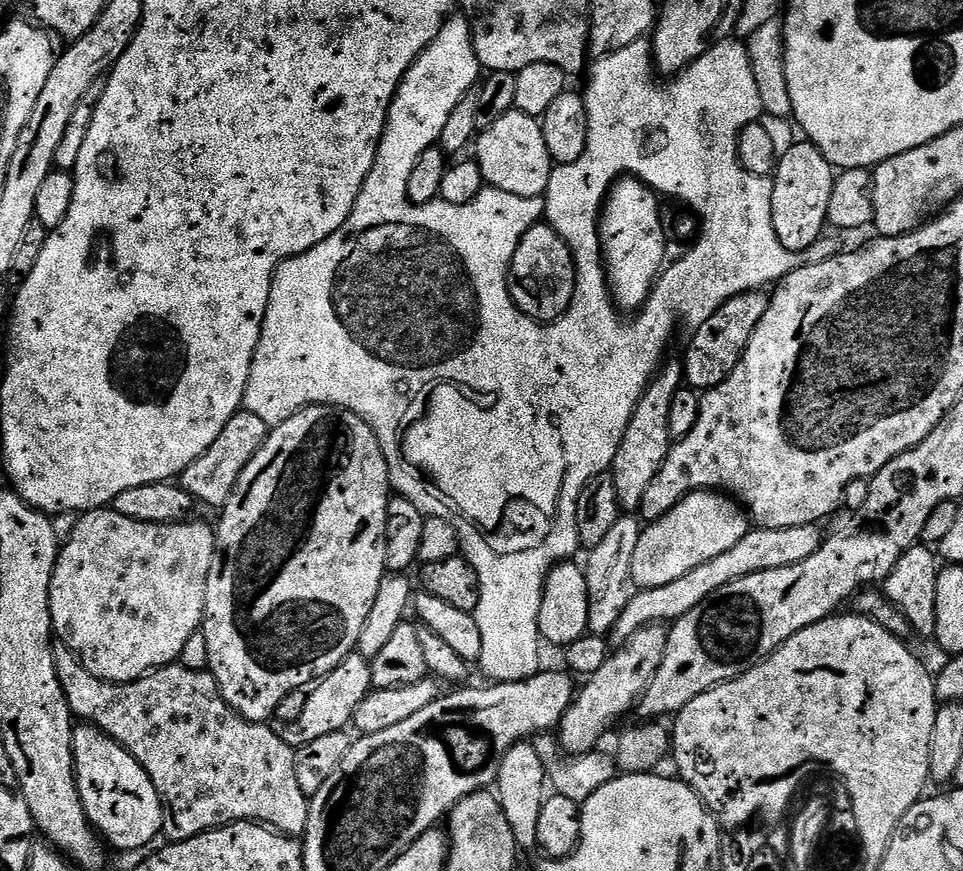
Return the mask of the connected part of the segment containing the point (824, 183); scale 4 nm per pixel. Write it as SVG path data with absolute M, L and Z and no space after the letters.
M803 143L792 144L785 152L783 149L772 176L774 234L778 234L778 242L782 242L782 246L786 246L786 250L793 254L801 254L807 248L814 247L824 228L829 227L830 196L834 194L834 182L837 178L832 164L815 144Z

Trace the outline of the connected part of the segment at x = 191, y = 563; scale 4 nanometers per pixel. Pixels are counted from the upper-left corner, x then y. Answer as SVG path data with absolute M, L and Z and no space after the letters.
M111 507L97 508L83 513L78 526L74 526L74 534L70 539L63 541L60 557L56 560L56 569L50 582L52 627L55 635L76 653L77 658L86 666L86 670L90 670L90 674L115 684L129 684L132 680L140 680L149 672L155 672L157 668L167 668L168 665L177 663L182 654L182 646L186 646L186 641L201 631L208 579L216 557L216 533L211 523L208 525L206 521L196 519L185 518L174 524L151 524L126 518L122 514L113 512Z

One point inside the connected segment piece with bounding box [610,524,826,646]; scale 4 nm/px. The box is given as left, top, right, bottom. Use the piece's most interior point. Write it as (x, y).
(763, 548)

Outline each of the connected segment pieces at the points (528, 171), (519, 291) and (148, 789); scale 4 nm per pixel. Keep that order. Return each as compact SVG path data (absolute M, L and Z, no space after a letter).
M515 110L498 118L494 126L483 129L477 135L474 159L484 174L485 185L506 190L506 194L518 194L522 198L543 196L554 167L552 155L546 146L543 123L537 117Z
M546 222L535 224L518 242L518 250L514 250L512 270L508 273L508 289L516 305L530 318L541 322L559 320L568 311L576 299L576 267L572 261L566 242Z
M77 723L72 729L72 753L76 762L76 785L82 798L82 806L86 810L88 820L93 828L109 845L121 848L124 852L136 852L144 848L157 835L161 835L166 813L164 803L160 801L158 790L154 790L154 782L142 770L142 766L114 738L107 736L93 724Z

